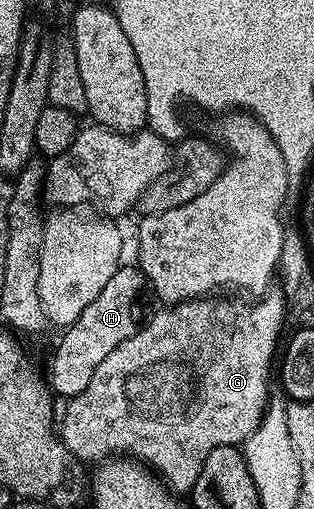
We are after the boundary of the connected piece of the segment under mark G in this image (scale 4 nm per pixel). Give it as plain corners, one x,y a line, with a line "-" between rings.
269,293
260,301
253,301
250,307
241,303
209,303
213,301
190,301
166,306
165,311
157,311
150,317
149,323
142,322
137,331
123,345
111,349
107,358
95,369
95,377
87,384
83,393
72,396
67,405
67,415
59,426
59,438
66,449
86,464
96,464
98,461
108,460
110,457
132,457
140,461
146,468
159,473
159,479
170,492
192,492
195,481
203,469
203,459
216,447
232,447
244,444
245,438
259,425
265,408
271,398
269,392
269,370
274,370
273,354
277,351
277,342
281,339
281,326
285,323
286,300
280,294

